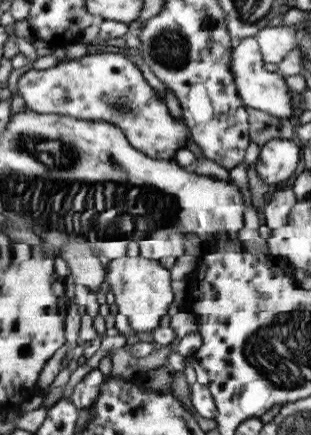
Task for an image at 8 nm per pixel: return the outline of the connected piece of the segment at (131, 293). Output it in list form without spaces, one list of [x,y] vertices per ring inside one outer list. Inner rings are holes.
[[[119,257],[111,259],[104,269],[105,282],[109,285],[111,293],[115,297],[117,312],[127,318],[129,327],[135,333],[152,334],[157,327],[161,317],[172,311],[171,301],[173,294],[170,287],[170,273],[163,269],[157,262],[143,257]]]

